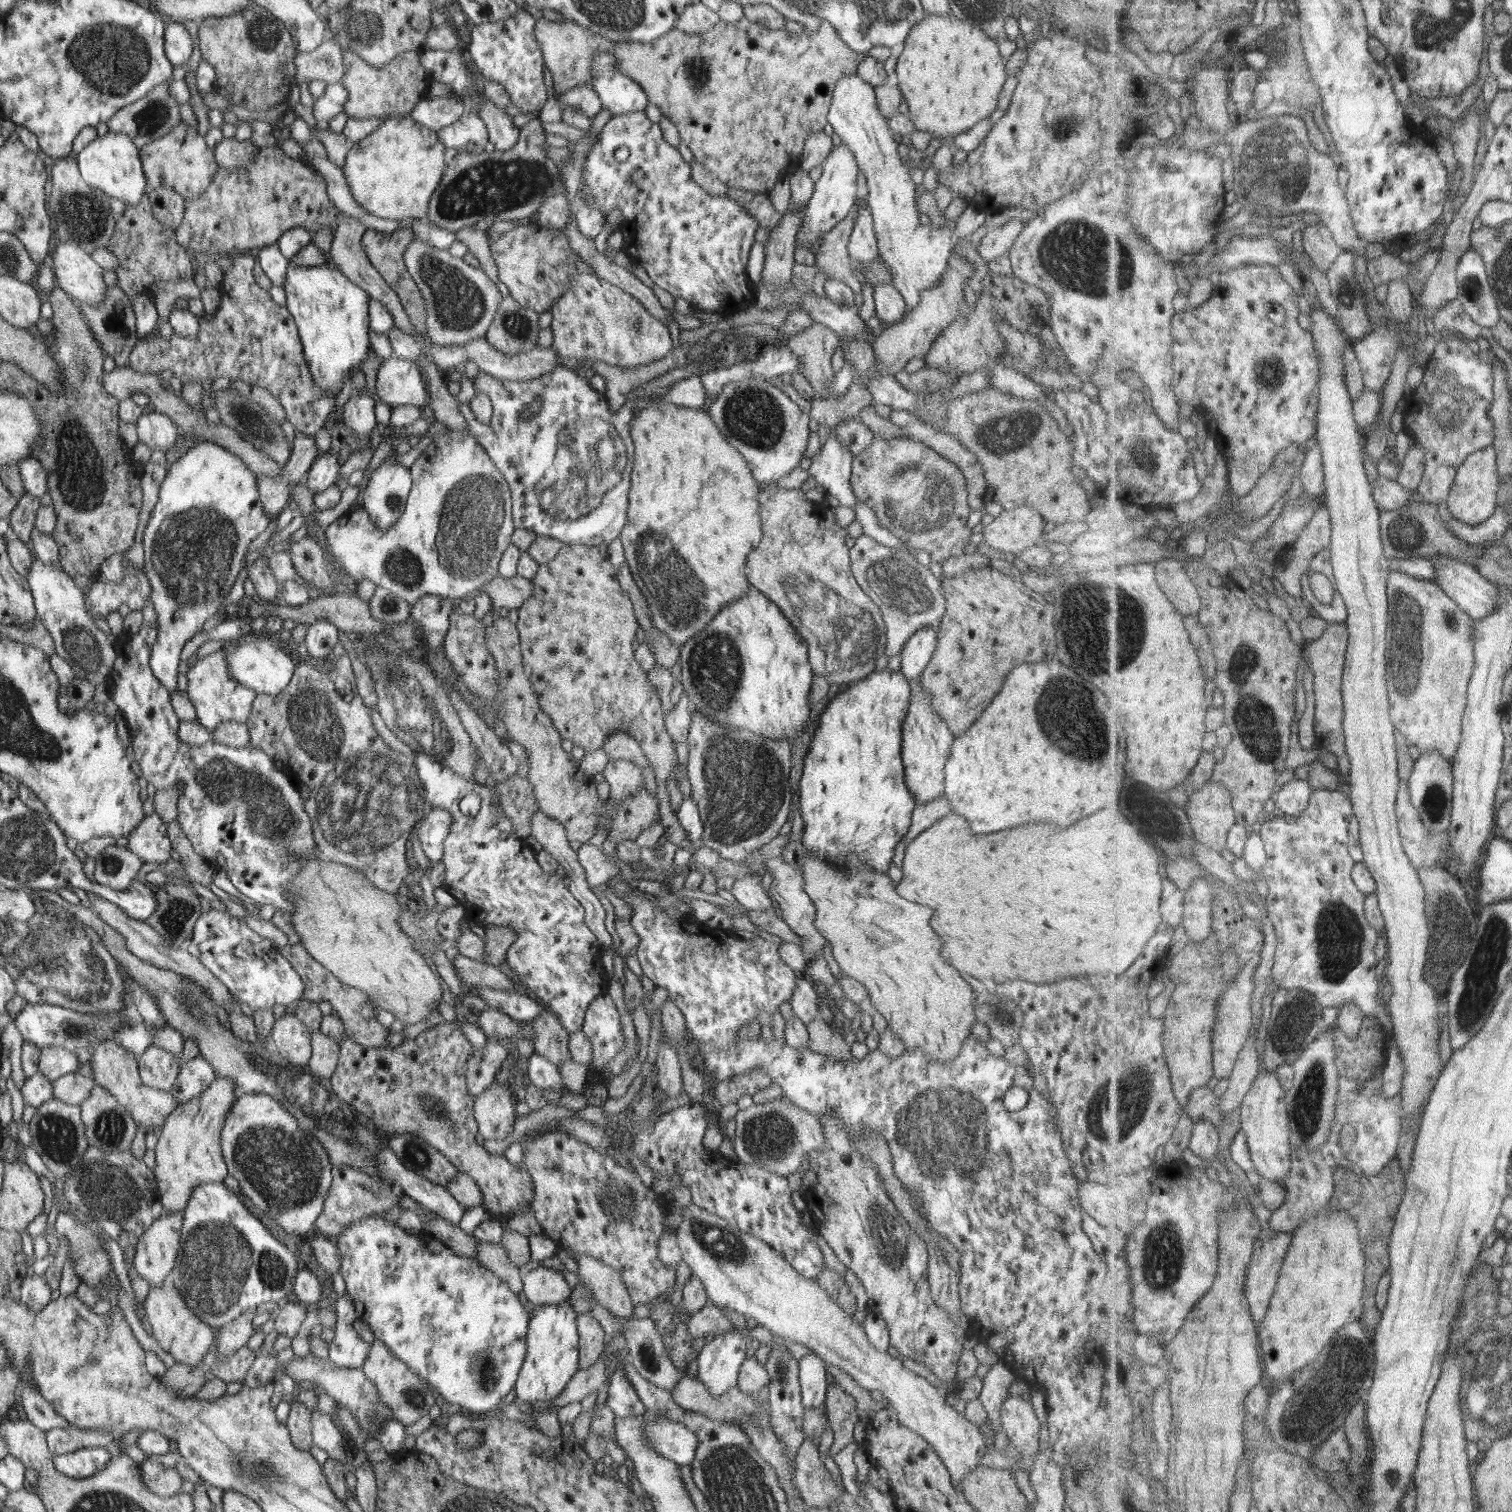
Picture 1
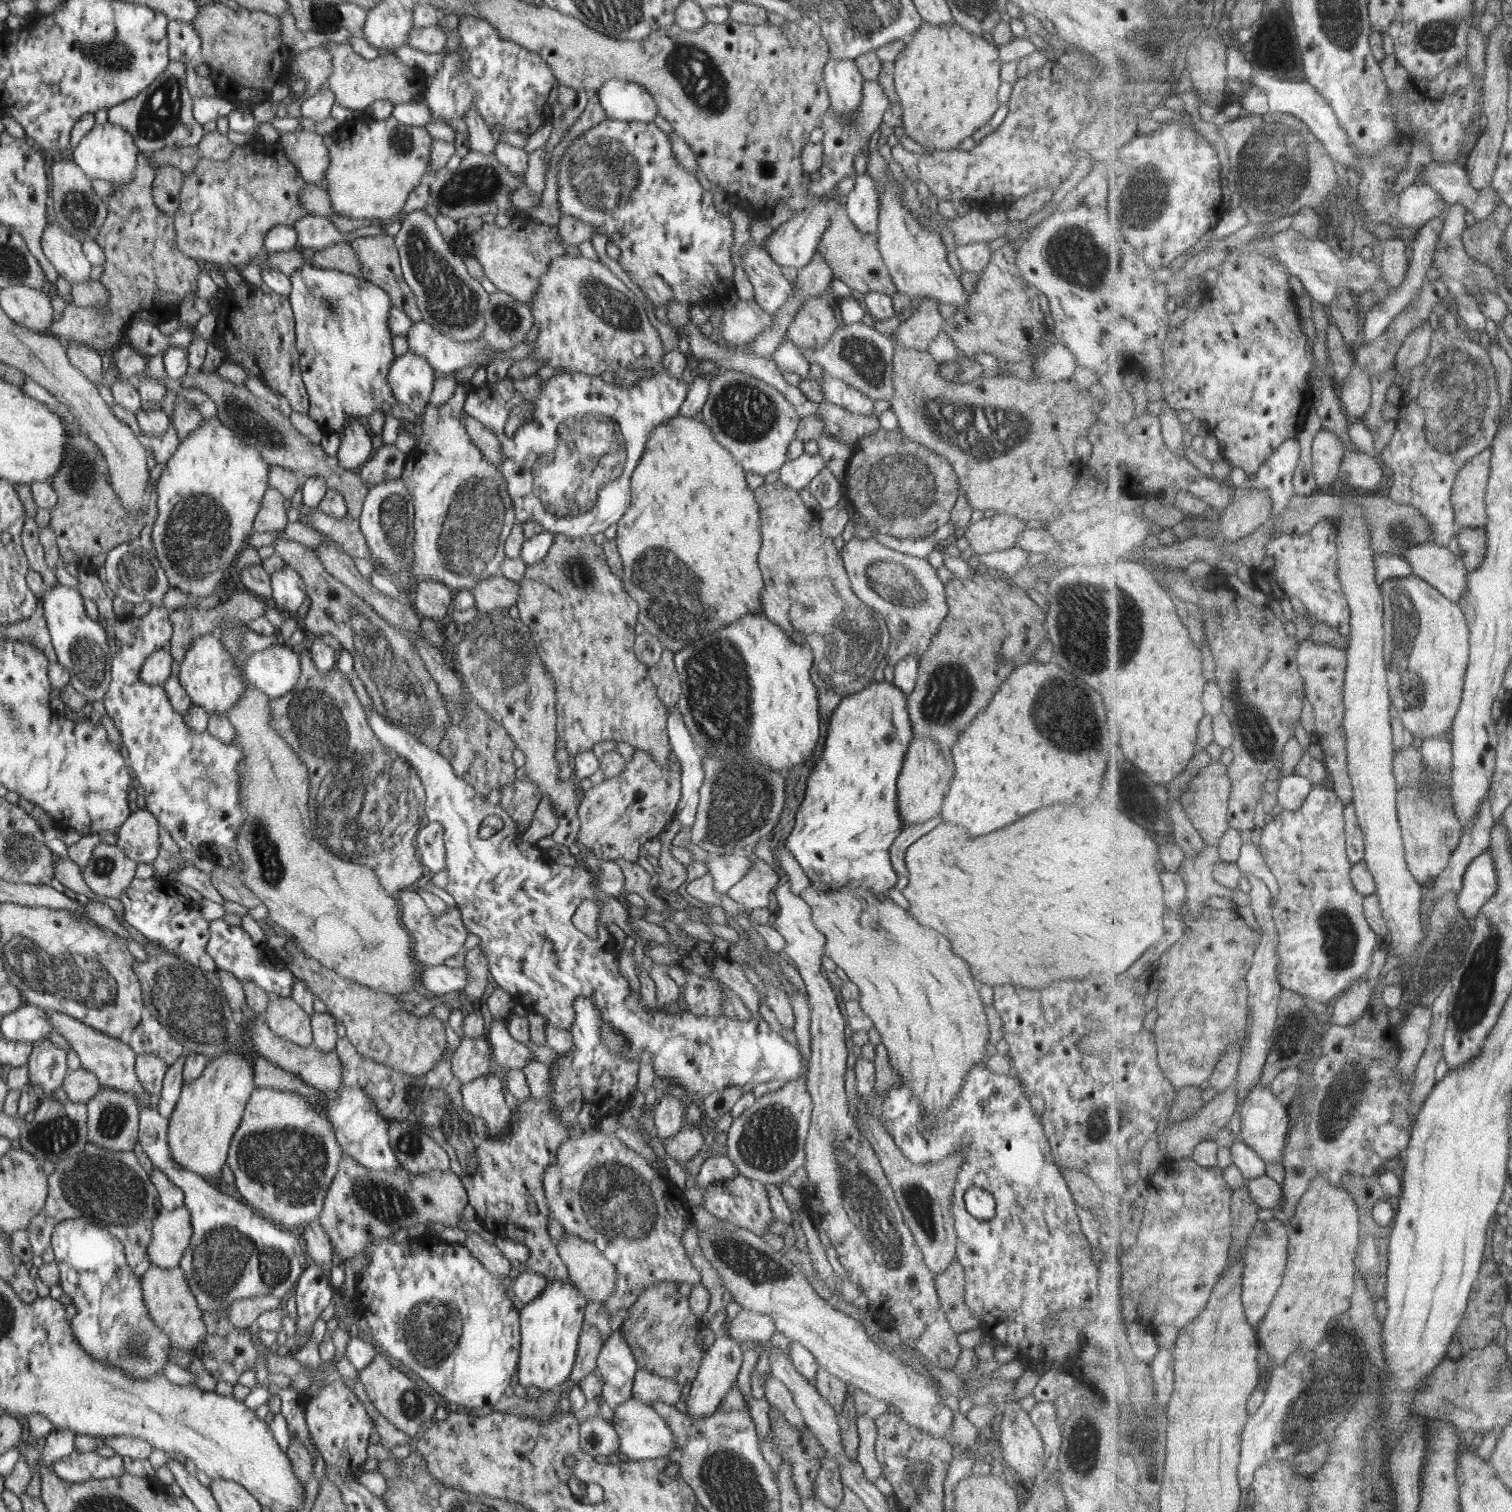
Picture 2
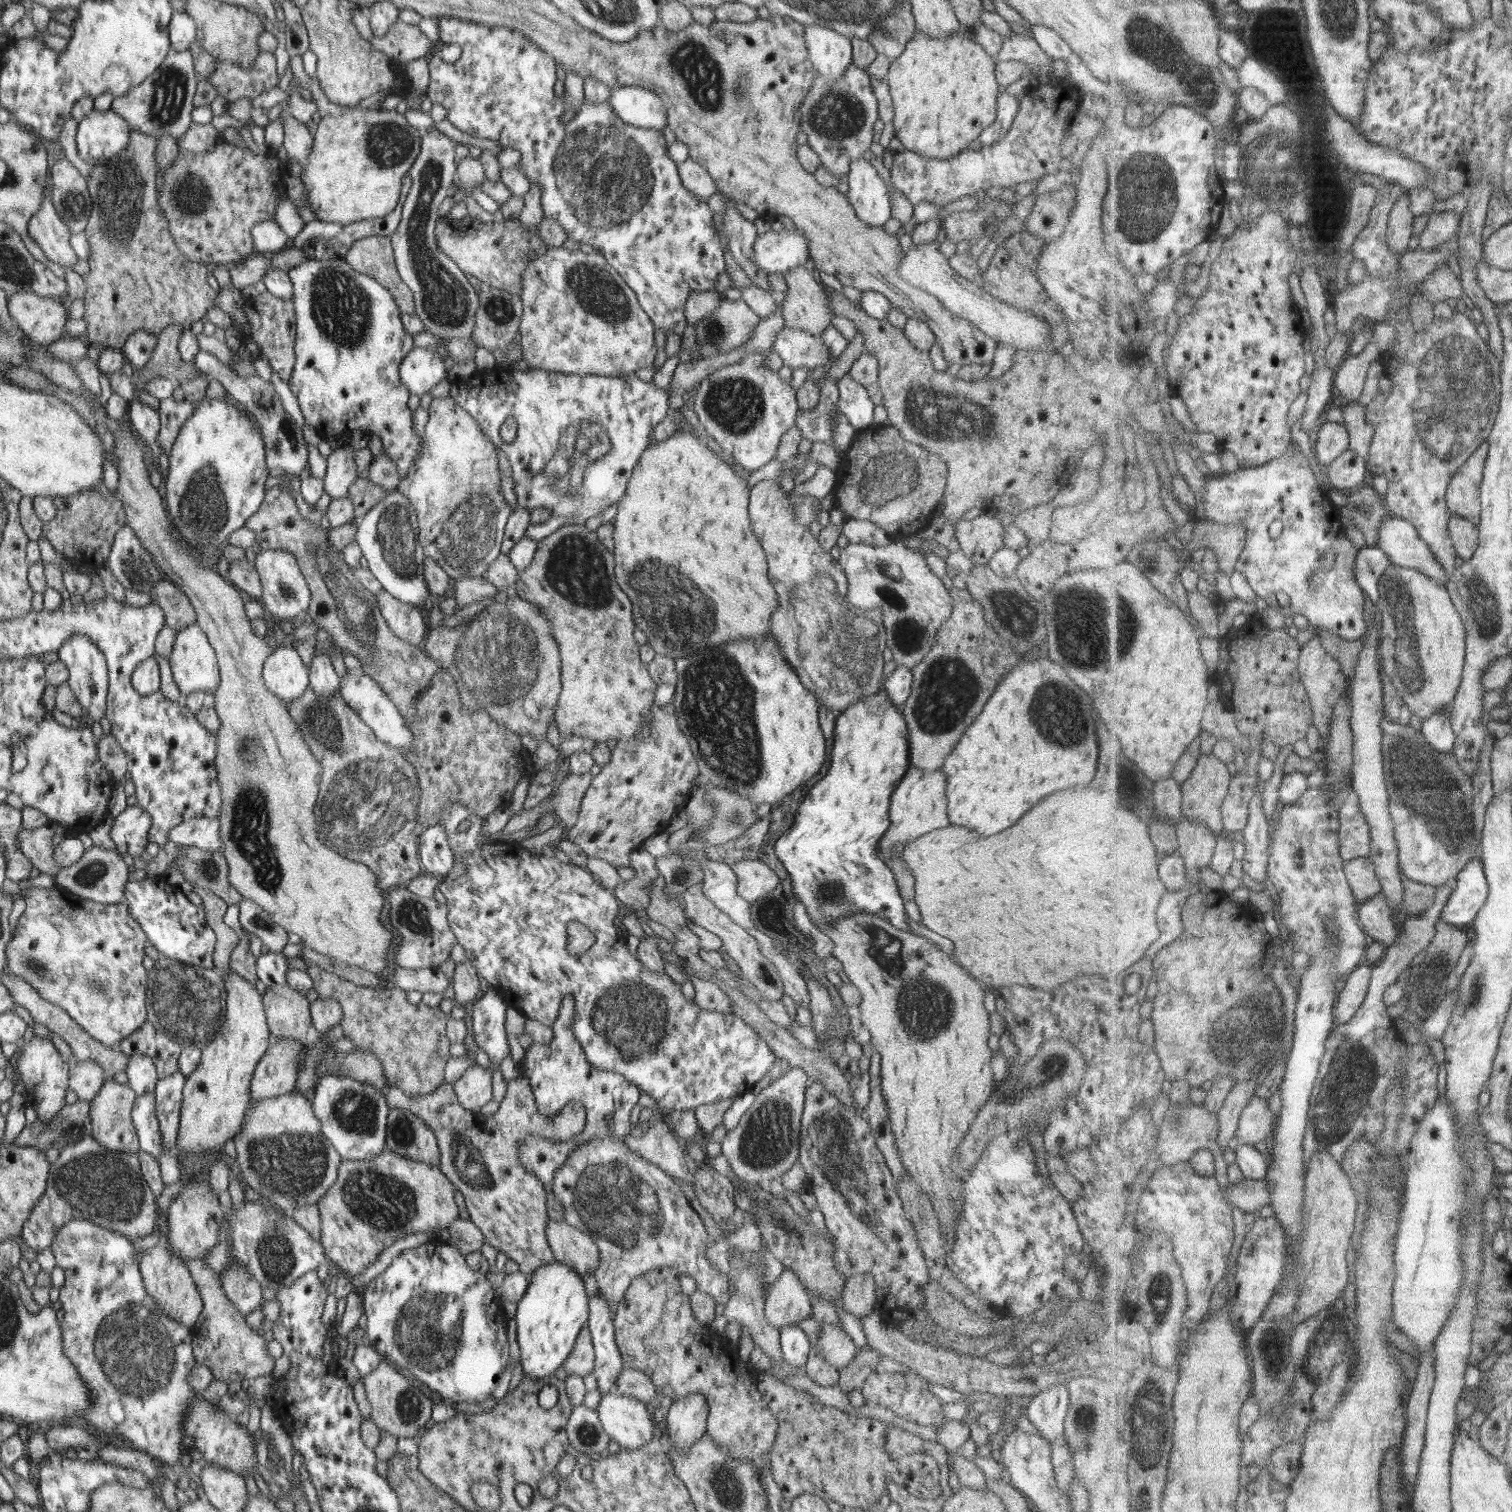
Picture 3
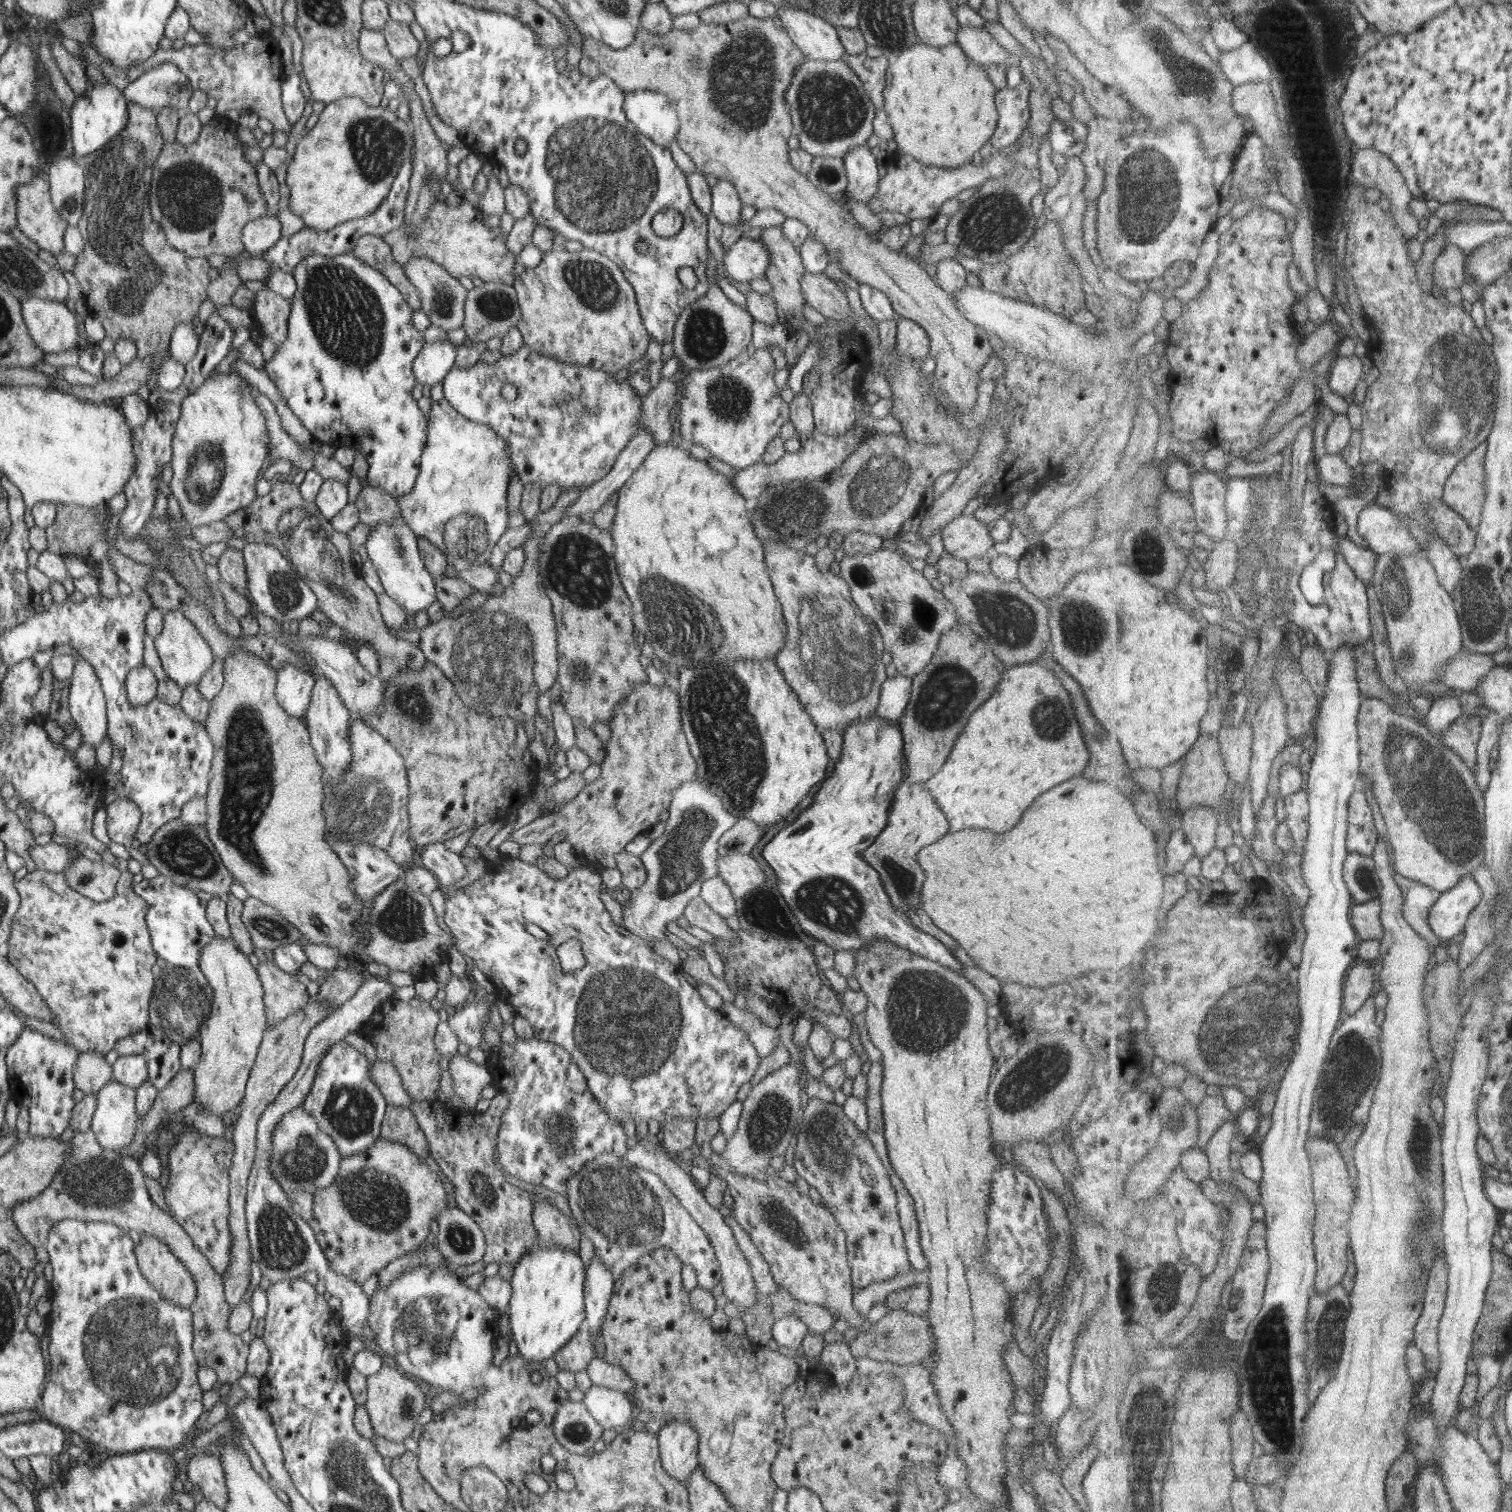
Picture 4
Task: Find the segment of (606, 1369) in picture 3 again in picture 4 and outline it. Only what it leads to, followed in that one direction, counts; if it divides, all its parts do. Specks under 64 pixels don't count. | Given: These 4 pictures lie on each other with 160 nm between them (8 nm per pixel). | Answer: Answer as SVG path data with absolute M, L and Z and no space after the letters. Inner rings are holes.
M593 1256L590 1266L585 1272L584 1298L586 1322L591 1336L597 1336L601 1332L603 1321L607 1320L609 1312L609 1300L612 1296L616 1277L607 1269L605 1264L596 1256Z

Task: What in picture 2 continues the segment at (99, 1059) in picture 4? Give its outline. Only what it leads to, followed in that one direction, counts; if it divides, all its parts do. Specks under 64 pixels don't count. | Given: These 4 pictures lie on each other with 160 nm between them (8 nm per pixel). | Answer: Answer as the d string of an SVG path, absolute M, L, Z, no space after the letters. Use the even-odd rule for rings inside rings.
M84 1067L76 1071L69 1070L64 1077L62 1090L66 1092L69 1101L87 1104L100 1091L96 1077L96 1073L88 1072Z

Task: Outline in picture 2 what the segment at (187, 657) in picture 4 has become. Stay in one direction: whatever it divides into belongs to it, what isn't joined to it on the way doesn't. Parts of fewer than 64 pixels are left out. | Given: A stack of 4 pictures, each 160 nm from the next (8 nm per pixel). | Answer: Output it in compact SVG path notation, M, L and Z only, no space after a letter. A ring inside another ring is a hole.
M205 634L193 640L179 666L179 679L191 702L204 708L209 715L215 713L226 715L245 694L247 685L238 674L238 668L234 668L230 652L227 652L216 634Z

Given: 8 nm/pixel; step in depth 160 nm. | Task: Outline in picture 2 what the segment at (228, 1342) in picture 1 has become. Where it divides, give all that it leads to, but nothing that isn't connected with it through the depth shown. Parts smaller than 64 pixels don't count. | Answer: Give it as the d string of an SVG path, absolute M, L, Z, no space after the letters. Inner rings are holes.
M253 1296L252 1298L242 1298L241 1300L235 1300L232 1306L228 1310L229 1320L232 1321L237 1328L251 1328L252 1322L257 1320L259 1314L262 1314L264 1311L271 1311L278 1309L283 1305L283 1300L278 1297L272 1296L267 1298L266 1296Z

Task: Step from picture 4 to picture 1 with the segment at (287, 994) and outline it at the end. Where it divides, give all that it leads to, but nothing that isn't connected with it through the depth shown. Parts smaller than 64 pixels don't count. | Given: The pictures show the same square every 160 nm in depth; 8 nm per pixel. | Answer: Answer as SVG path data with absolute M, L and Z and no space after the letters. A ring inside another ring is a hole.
M286 1013L279 1020L274 1020L271 1035L284 1058L296 1065L309 1064L311 1035L294 1013Z

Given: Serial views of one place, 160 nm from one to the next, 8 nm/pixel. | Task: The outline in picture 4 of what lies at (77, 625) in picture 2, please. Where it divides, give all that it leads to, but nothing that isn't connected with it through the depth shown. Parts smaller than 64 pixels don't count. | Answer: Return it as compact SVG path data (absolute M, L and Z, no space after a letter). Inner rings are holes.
M76 658L69 692L69 709L81 730L82 744L91 744L94 749L106 736L107 703L96 673L87 658Z

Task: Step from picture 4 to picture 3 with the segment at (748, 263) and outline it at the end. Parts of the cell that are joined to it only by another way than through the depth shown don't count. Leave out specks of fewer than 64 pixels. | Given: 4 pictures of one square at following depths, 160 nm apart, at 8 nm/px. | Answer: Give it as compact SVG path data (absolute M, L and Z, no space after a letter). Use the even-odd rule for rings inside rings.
M794 226L780 232L771 229L758 236L751 259L766 274L774 274L787 272L796 266L805 266L809 257L806 235L799 227Z

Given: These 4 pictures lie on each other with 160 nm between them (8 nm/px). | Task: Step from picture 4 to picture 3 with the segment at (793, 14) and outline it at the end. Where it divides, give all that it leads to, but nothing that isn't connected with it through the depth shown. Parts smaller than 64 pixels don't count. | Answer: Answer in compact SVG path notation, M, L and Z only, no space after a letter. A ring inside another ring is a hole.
M819 25L804 26L806 50L813 69L832 82L841 79L853 64L851 40Z

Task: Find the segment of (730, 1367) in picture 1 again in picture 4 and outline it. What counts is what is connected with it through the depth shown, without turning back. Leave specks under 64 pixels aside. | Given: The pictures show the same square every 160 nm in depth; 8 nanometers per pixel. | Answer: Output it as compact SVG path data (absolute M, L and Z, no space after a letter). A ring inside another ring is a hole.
M676 1419L665 1424L657 1434L660 1462L664 1472L686 1486L692 1472L698 1467L698 1434L692 1423Z

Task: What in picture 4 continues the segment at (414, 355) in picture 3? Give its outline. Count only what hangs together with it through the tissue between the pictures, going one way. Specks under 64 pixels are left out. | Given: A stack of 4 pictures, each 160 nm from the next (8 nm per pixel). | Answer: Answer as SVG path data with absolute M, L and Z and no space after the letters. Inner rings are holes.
M449 341L424 343L412 363L417 382L433 386L442 382L454 367L456 349Z

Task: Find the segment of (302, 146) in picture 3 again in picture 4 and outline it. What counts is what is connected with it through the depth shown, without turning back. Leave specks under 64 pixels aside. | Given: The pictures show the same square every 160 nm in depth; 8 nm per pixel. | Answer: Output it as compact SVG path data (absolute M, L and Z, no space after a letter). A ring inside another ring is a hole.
M269 33L254 36L247 44L231 50L214 49L207 44L186 44L174 50L170 62L186 74L194 89L217 100L215 111L218 115L224 115L226 110L251 110L259 118L267 118L275 126L275 131L290 134L293 126L285 115L281 99L283 62L277 43Z

